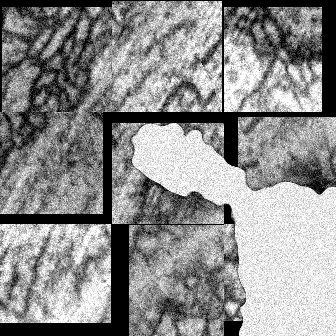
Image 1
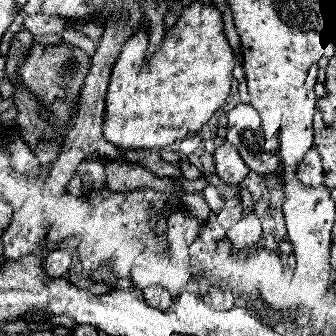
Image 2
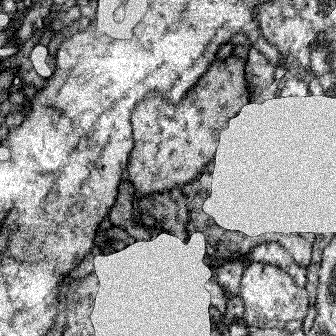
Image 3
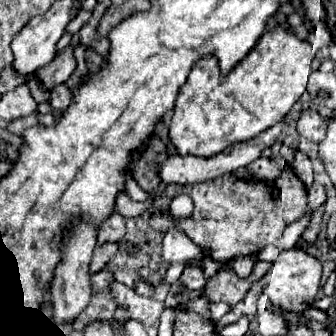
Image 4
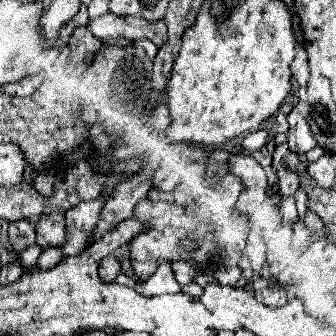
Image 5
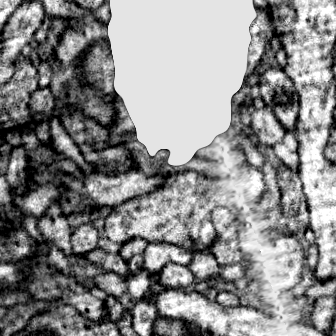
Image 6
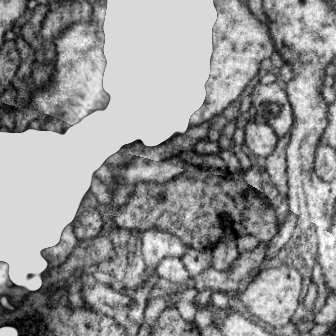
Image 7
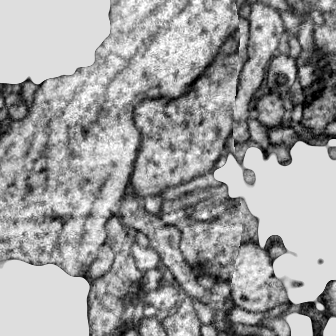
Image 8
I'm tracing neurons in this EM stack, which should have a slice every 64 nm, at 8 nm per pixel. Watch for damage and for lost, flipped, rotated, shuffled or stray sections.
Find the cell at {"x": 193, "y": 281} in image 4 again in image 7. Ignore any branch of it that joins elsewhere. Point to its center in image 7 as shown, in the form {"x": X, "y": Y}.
{"x": 173, "y": 269}

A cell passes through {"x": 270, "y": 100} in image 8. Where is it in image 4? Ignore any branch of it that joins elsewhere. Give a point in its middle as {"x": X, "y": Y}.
{"x": 311, "y": 126}

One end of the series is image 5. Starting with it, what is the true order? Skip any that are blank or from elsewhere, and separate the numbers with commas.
5, 2, 6, 7, 4, 1, 3, 8

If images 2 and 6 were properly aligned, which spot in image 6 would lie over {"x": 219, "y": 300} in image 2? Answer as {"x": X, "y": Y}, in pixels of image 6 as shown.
{"x": 228, "y": 295}

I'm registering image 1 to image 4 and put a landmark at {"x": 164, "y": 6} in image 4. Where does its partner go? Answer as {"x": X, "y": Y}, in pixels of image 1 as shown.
{"x": 141, "y": 33}

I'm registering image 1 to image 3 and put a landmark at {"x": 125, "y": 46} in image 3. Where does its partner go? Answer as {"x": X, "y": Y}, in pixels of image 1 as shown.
{"x": 151, "y": 49}

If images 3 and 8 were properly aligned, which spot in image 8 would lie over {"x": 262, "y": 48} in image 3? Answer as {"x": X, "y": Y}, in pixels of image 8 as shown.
{"x": 266, "y": 2}

